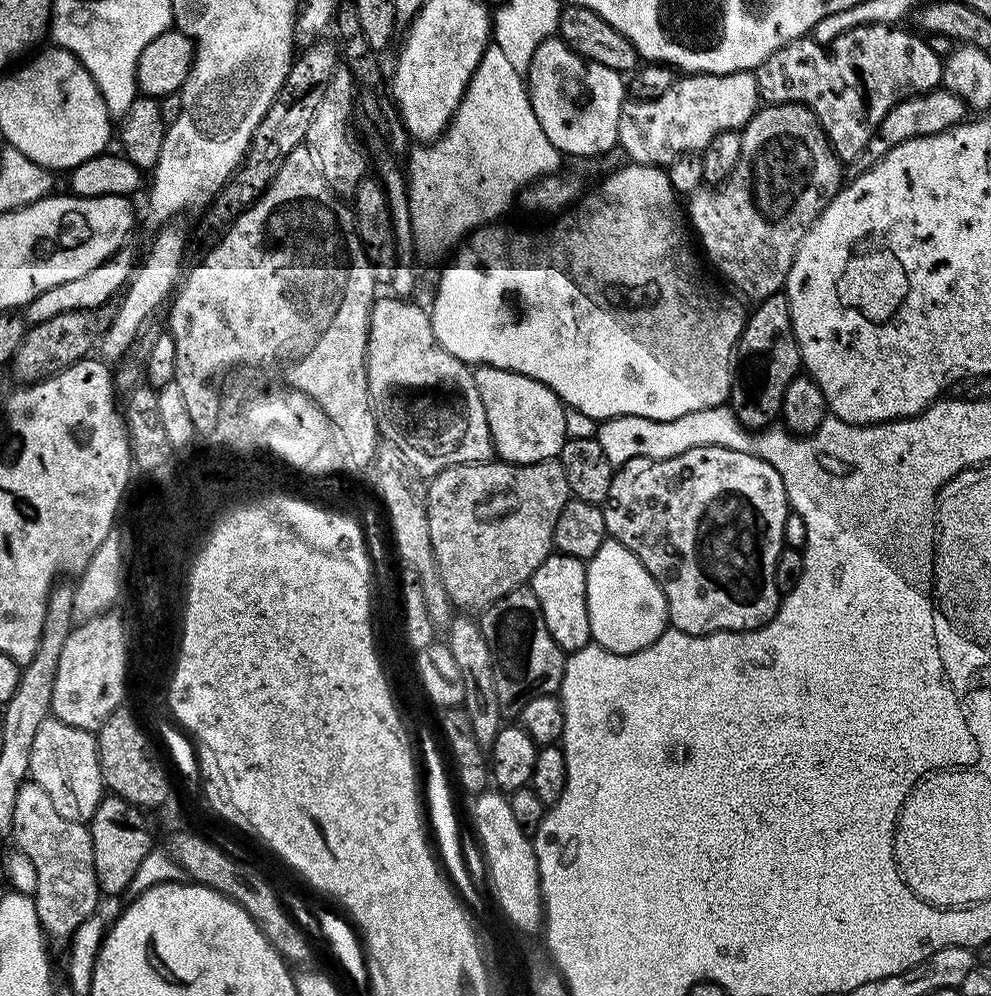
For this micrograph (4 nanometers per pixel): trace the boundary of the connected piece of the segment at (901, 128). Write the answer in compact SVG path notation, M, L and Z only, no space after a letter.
M943 86L898 102L890 110L890 114L886 114L886 118L878 122L878 130L872 135L870 142L866 142L862 154L858 154L858 158L854 158L847 165L847 175L849 177L860 176L878 162L882 162L882 158L886 158L886 154L890 154L894 146L902 146L902 142L942 134L949 132L952 128L957 128L958 125L964 123L969 112L970 109L962 102L962 98L958 98L958 94L950 94L950 90L946 90Z

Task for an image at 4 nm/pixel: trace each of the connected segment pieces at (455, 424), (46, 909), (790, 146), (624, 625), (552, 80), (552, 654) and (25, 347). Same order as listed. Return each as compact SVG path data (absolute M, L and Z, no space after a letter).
M392 294L381 295L376 303L372 305L372 312L368 316L368 345L366 346L366 382L368 383L368 401L372 407L372 413L376 419L376 431L383 439L388 440L414 466L414 470L424 478L431 478L440 472L443 468L449 468L455 464L487 464L493 459L494 449L492 446L492 435L490 426L486 422L486 406L482 406L482 394L478 394L478 386L472 377L473 369L464 361L454 358L434 338L432 329L432 317L427 311L424 312L411 299L397 299Z
M26 782L18 790L18 798L14 802L14 822L11 839L16 840L15 847L24 852L34 862L37 870L38 886L34 899L38 922L44 927L45 937L53 941L67 941L86 922L86 918L97 915L96 903L102 900L102 893L94 874L94 846L91 831L81 821L62 818L58 810L54 810L54 802L46 795L42 786Z
M770 104L757 108L740 137L742 154L732 175L718 190L705 186L687 197L686 216L709 262L741 292L741 297L749 296L752 302L759 302L777 295L787 285L800 239L840 192L846 172L818 118L805 104Z
M611 538L605 539L586 567L590 630L592 640L600 647L625 656L650 646L669 627L668 603L656 578L626 546Z
M549 38L534 50L534 58L526 73L530 106L538 118L538 126L546 130L546 138L560 151L572 156L600 156L618 144L618 118L626 99L626 80L623 75L572 51L563 40Z
M524 586L498 598L483 609L478 623L492 648L494 687L498 694L498 706L508 718L519 717L522 706L533 698L559 693L564 677L566 654L550 638L546 630L546 618L538 606L538 598Z
M67 312L57 314L55 318L50 318L47 322L31 325L25 331L22 346L18 346L18 350L14 350L10 361L10 369L12 368L13 372L11 375L17 381L35 383L38 380L46 380L62 369L69 368L71 364L85 359L91 353L88 351L91 348L93 351L94 348L92 318L87 312Z

